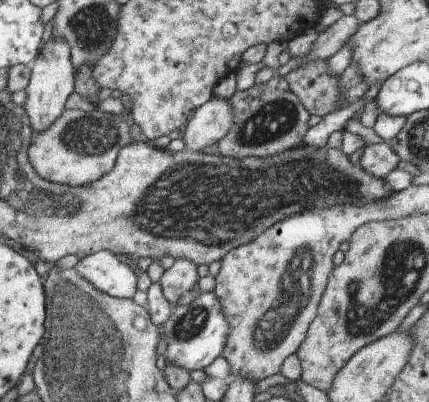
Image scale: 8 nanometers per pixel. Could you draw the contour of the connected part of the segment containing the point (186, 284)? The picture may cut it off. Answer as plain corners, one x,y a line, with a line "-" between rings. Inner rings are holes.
184,258
174,259
173,264
162,272
159,281
162,295
171,308
175,307
183,294
192,289
198,279
193,262

